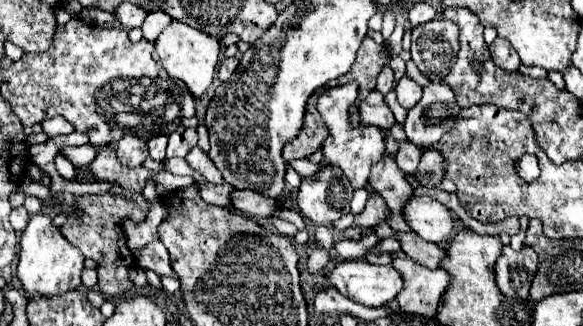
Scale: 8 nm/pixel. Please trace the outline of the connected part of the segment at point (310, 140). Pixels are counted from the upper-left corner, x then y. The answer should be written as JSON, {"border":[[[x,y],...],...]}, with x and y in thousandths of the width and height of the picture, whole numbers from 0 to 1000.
{"border":[[[537,294],[530,301],[527,325],[523,325],[523,356],[520,356],[520,387],[513,399],[513,411],[496,429],[485,454],[485,485],[489,497],[506,491],[506,485],[523,485],[537,466],[544,466],[554,442],[561,417],[561,393],[547,356],[547,344],[537,325]]]}

